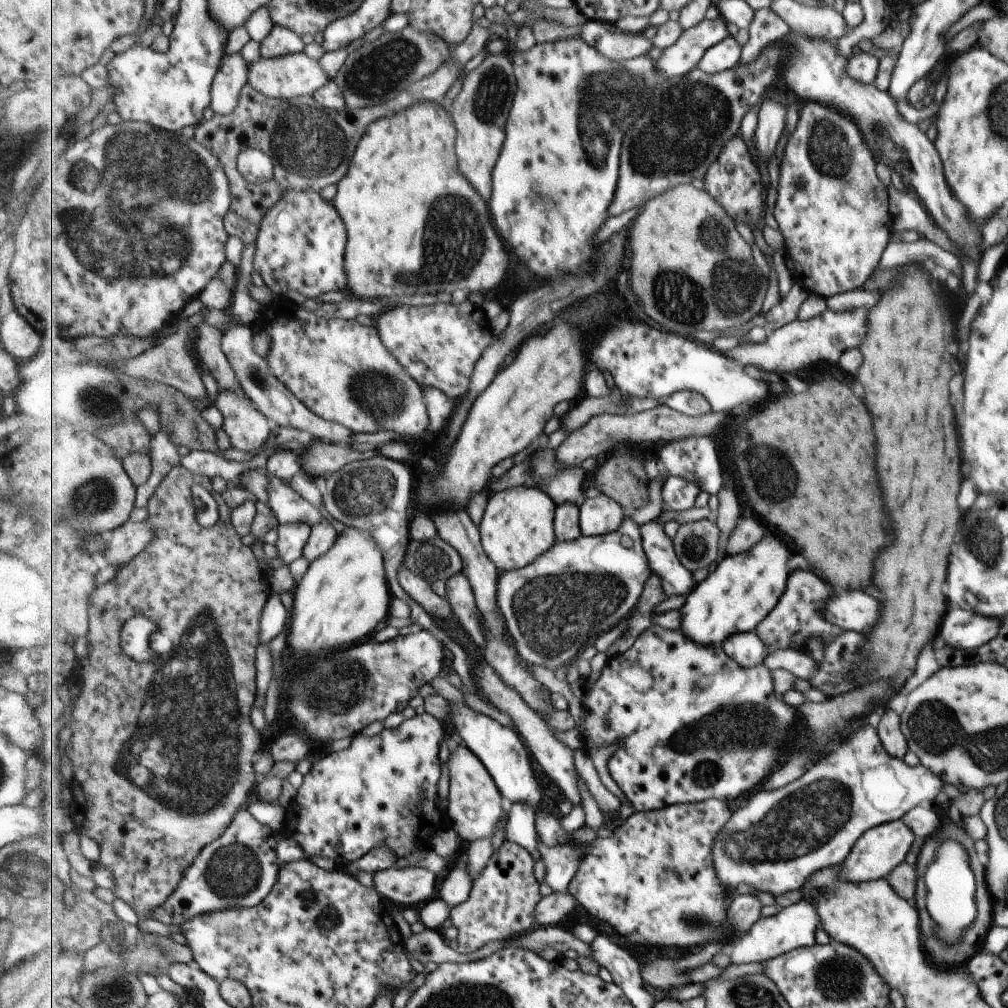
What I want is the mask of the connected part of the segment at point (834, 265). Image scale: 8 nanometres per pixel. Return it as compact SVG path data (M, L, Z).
M811 100L801 103L799 110L799 120L795 130L789 136L785 146L784 153L780 165L780 179L778 180L777 197L774 206L773 215L776 218L779 229L784 237L784 249L787 254L788 266L792 272L794 283L804 286L811 294L821 297L828 297L845 291L863 289L868 278L878 266L881 256L881 250L889 241L889 228L891 228L891 216L887 210L887 192L883 188L883 184L877 180L875 176L876 159L867 148L860 131L856 124L848 115L843 115L831 106L825 106L821 102L811 102Z

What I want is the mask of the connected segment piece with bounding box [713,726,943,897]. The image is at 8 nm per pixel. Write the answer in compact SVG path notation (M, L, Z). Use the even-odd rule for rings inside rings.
M863 726L857 730L857 734L853 732L849 738L845 738L845 742L833 748L827 758L813 764L799 780L787 784L781 790L759 792L733 812L733 818L725 830L721 830L716 849L713 850L717 876L727 884L729 891L741 884L752 886L759 892L769 892L773 897L789 890L801 890L813 872L840 864L869 829L899 820L917 805L932 804L942 798L942 787L943 780L925 766L919 764L909 768L902 759L887 756L885 750L881 750L873 728Z

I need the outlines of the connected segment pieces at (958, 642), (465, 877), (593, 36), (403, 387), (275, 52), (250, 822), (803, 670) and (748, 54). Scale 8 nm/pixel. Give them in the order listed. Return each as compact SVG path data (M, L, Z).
M949 608L939 628L939 640L943 646L951 646L955 650L980 647L995 638L1001 618L1003 616L989 618L963 608Z
M466 844L456 859L439 886L439 896L451 909L463 904L469 898L474 885L473 878L469 874L469 854Z
M588 20L581 26L579 37L589 46L605 54L607 58L624 61L632 58L647 57L653 40L612 28L604 28L602 22Z
M299 307L294 312L278 312L274 319L273 316L271 318L270 325L263 328L273 340L271 352L267 356L269 366L277 378L284 382L311 412L315 412L323 420L335 421L349 427L354 433L373 434L389 430L403 436L421 438L427 432L431 415L424 391L401 362L389 352L375 325L368 327L355 320L319 318L317 314L309 314Z
M275 25L271 34L261 43L261 54L265 58L281 57L293 53L303 53L306 42L295 30L287 26Z
M248 808L240 810L239 813L235 814L233 822L225 830L225 834L205 846L196 861L185 870L180 885L177 886L172 896L155 910L153 919L163 922L163 924L181 926L185 922L201 916L201 914L209 914L209 912L217 912L217 910L229 910L229 908L253 907L261 904L272 893L277 884L277 878L280 877L283 863L279 860L279 854L276 850L279 839L279 833L270 826L261 824Z
M789 648L789 650L777 650L768 654L763 662L769 670L785 668L796 677L808 679L815 674L817 663L813 661L801 648Z
M763 7L755 11L755 20L750 26L749 42L742 46L740 64L753 64L759 54L776 41L786 39L792 28L771 7Z

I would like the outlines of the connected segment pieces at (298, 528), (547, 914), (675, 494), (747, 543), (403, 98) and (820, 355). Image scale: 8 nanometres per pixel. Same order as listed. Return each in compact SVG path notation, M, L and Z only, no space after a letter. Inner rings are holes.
M309 524L279 525L278 538L275 542L278 558L288 565L303 557L305 546L308 545L311 536L312 527Z
M552 892L550 895L543 897L540 904L537 905L539 927L562 925L561 922L569 918L573 908L577 906L577 902L578 900L571 892L565 892L565 894Z
M668 475L661 496L668 509L687 510L695 506L697 496L701 491L701 486L697 482L691 482L687 478L675 475Z
M757 514L739 520L733 534L729 536L727 555L735 556L755 548L765 538L765 526L763 519Z
M447 61L435 74L415 82L409 90L401 92L392 101L342 111L327 108L313 96L300 96L291 100L269 98L247 83L241 91L237 108L231 114L215 114L212 119L203 120L195 127L193 138L212 151L224 164L223 168L228 172L232 184L232 200L235 200L239 212L241 206L245 208L249 204L255 204L255 212L259 216L261 212L265 214L265 210L275 206L287 190L319 191L329 184L338 185L353 166L353 157L356 156L357 147L368 132L369 125L419 102L443 101L445 94L463 73L463 68L457 62ZM248 147L262 149L275 160L272 181L253 184L239 174L239 153L242 148Z
M826 308L815 318L797 319L782 327L774 326L768 330L763 342L751 342L737 346L731 352L725 352L725 356L741 362L745 367L759 366L769 372L813 370L823 364L835 366L843 350L859 346L865 330L867 330L866 308L851 308L845 312L833 312Z

